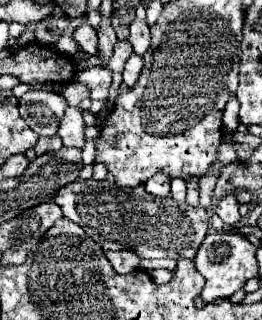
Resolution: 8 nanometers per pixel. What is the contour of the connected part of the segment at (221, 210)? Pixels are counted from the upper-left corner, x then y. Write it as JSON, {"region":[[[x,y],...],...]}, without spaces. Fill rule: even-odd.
{"region":[[[226,195],[224,199],[220,199],[214,207],[214,213],[226,223],[226,225],[234,225],[236,221],[240,221],[240,213],[238,213],[238,201],[234,195]]]}

